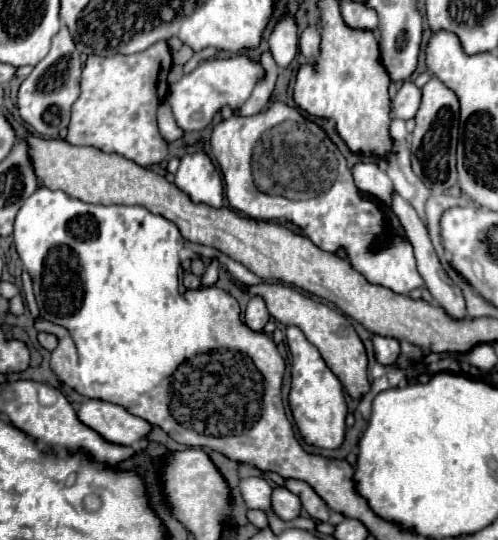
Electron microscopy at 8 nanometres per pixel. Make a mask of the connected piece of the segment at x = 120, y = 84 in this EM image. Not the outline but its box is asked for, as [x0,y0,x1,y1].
[66,41,172,167]

